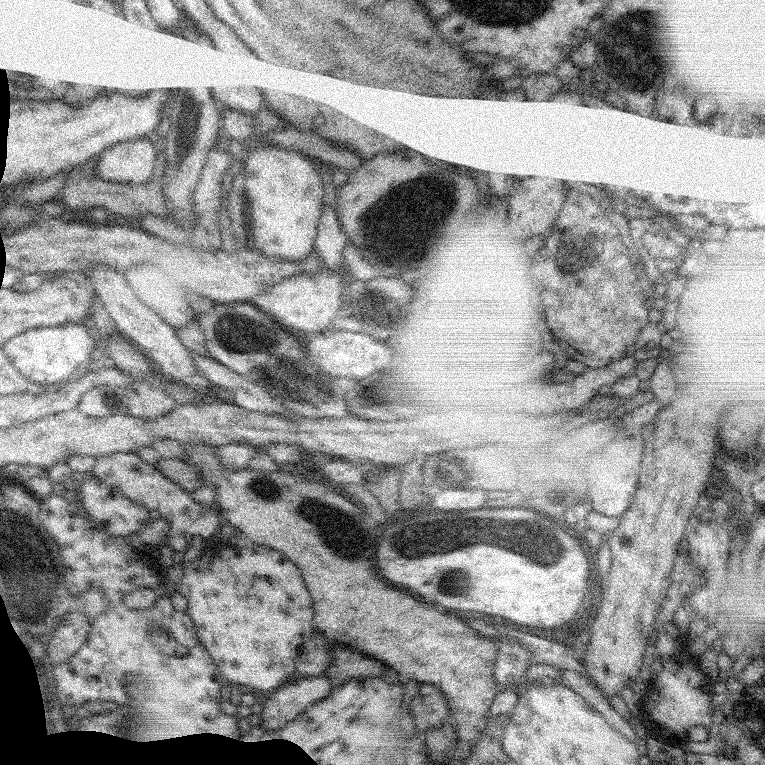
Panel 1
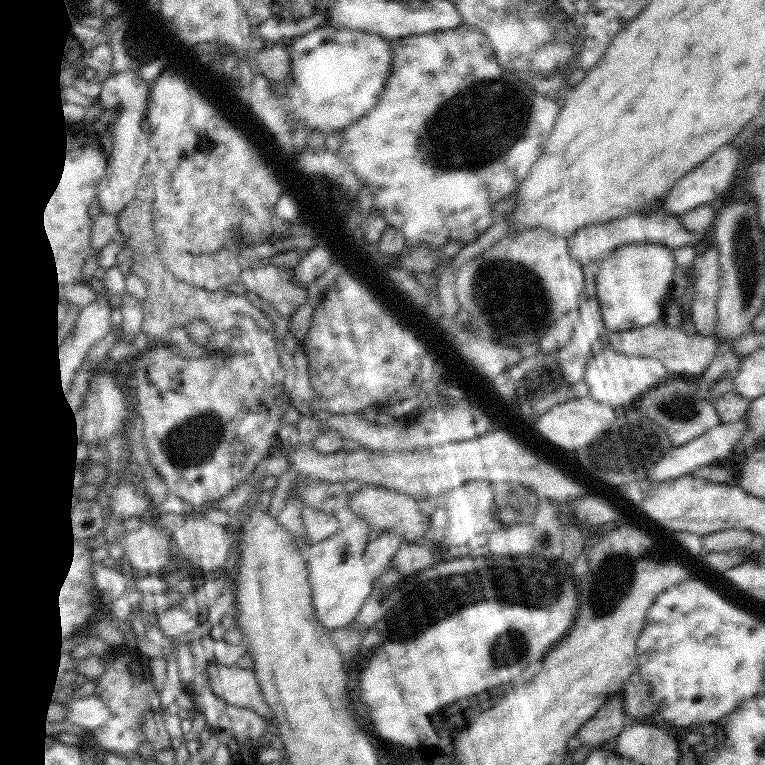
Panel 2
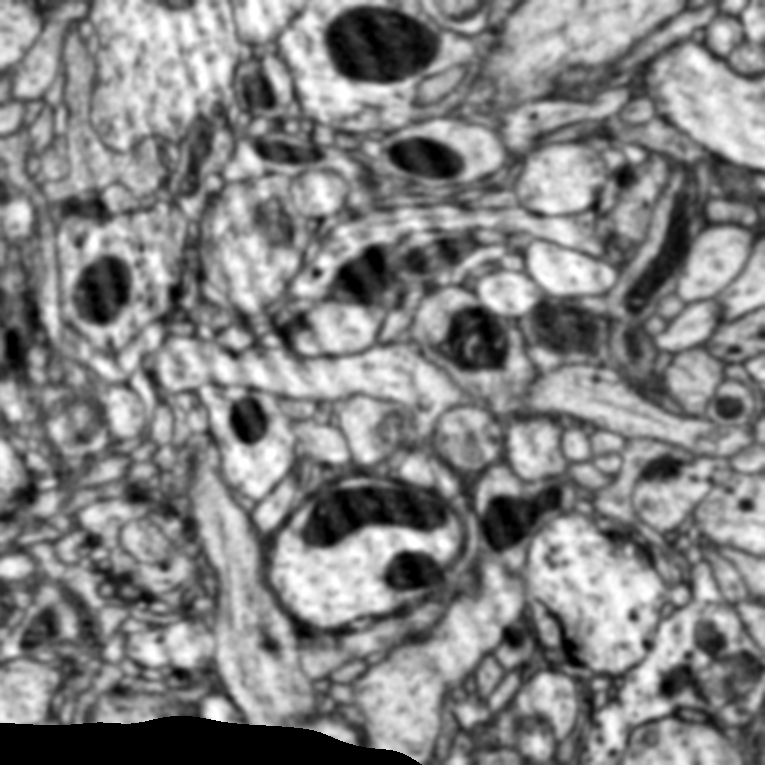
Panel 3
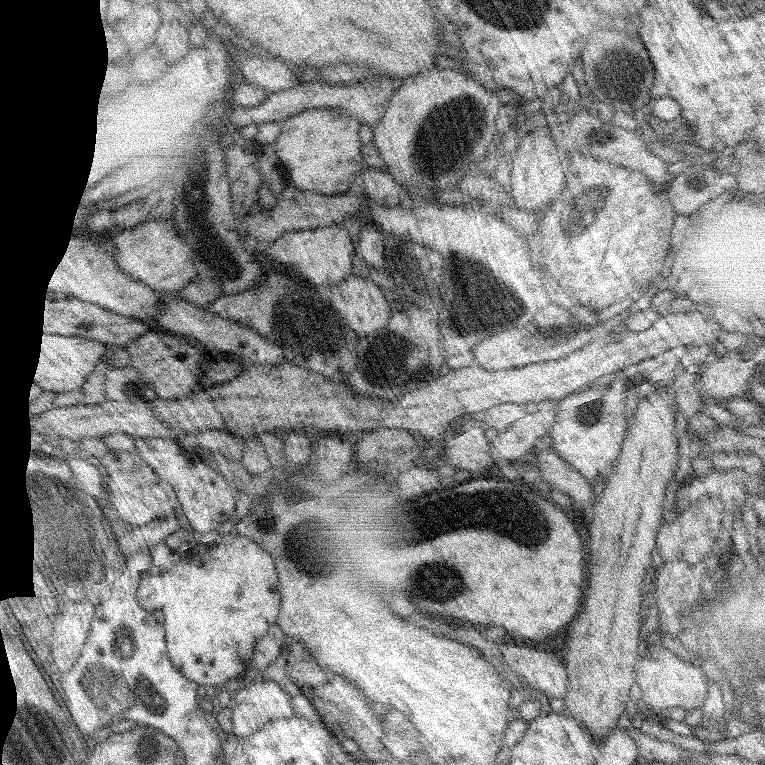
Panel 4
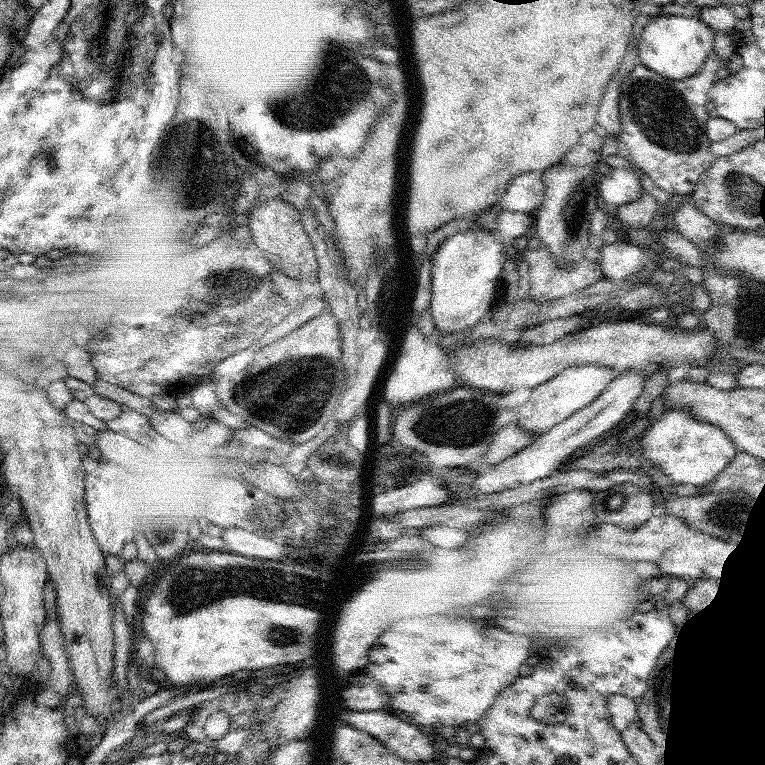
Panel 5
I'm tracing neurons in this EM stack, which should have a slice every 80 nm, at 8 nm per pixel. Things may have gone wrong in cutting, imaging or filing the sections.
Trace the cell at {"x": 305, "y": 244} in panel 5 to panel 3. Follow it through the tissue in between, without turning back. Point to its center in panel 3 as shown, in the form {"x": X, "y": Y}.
{"x": 317, "y": 194}

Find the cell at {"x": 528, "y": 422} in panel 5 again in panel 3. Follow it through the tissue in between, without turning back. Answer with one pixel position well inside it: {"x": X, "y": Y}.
{"x": 717, "y": 257}

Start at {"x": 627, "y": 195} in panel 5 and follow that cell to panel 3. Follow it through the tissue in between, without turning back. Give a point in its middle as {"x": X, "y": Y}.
{"x": 725, "y": 33}

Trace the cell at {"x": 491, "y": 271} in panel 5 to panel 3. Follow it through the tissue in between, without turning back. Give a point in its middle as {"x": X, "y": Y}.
{"x": 563, "y": 178}

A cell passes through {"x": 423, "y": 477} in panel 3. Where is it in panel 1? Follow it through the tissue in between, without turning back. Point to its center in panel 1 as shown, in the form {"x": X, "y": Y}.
{"x": 473, "y": 499}

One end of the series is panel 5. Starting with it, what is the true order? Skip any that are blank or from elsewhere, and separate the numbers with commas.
5, 1, 2, 4, 3

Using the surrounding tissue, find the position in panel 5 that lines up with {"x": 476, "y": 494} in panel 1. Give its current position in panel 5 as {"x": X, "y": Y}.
{"x": 241, "y": 538}

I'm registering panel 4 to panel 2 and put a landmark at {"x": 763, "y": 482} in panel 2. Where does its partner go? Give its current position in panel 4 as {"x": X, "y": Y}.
{"x": 176, "y": 380}

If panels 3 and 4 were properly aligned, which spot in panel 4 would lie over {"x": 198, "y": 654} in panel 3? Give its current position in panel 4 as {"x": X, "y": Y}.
{"x": 649, "y": 689}

